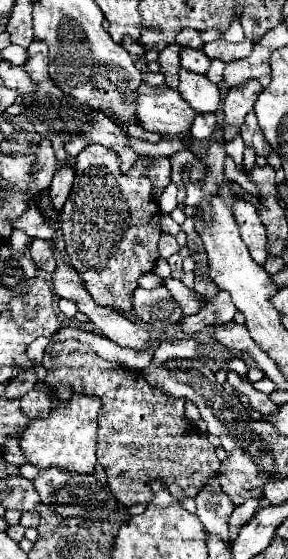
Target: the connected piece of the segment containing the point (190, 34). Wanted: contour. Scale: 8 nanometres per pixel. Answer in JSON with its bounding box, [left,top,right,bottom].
[175,28,201,48]

